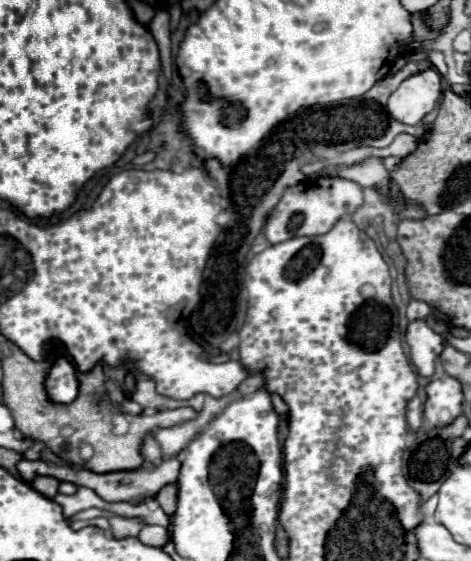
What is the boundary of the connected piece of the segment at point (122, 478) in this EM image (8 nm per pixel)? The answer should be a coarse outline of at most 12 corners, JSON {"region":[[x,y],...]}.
{"region":[[21,459],[23,481],[39,475],[93,489],[105,501],[139,503],[175,483],[181,463],[93,473]]}

